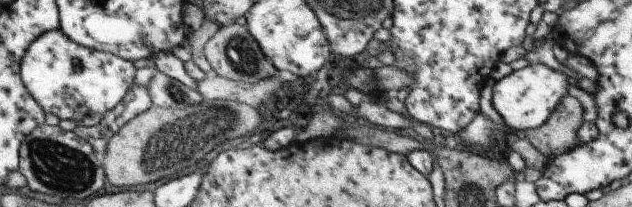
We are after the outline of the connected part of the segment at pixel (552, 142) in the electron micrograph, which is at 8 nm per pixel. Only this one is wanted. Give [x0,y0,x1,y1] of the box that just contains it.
[526,93,583,159]

